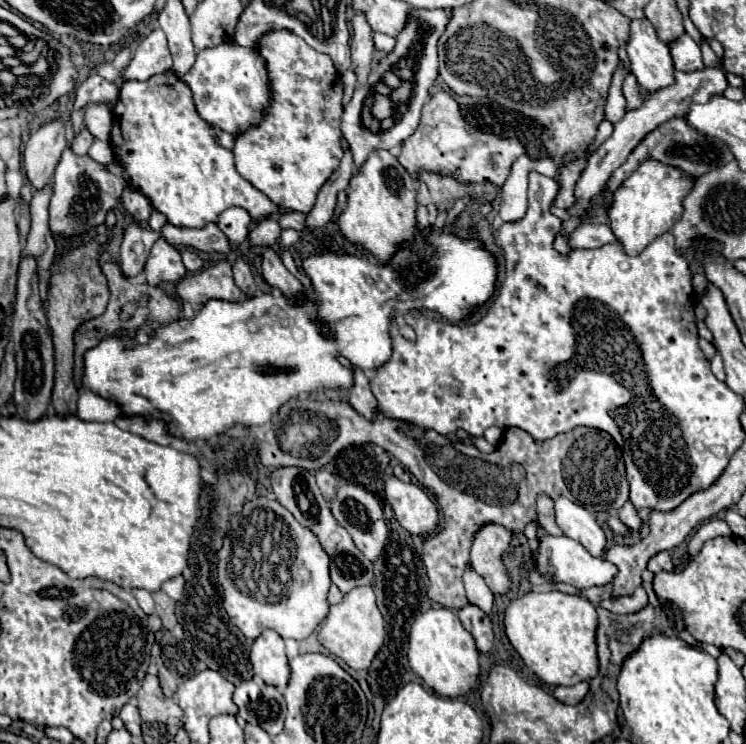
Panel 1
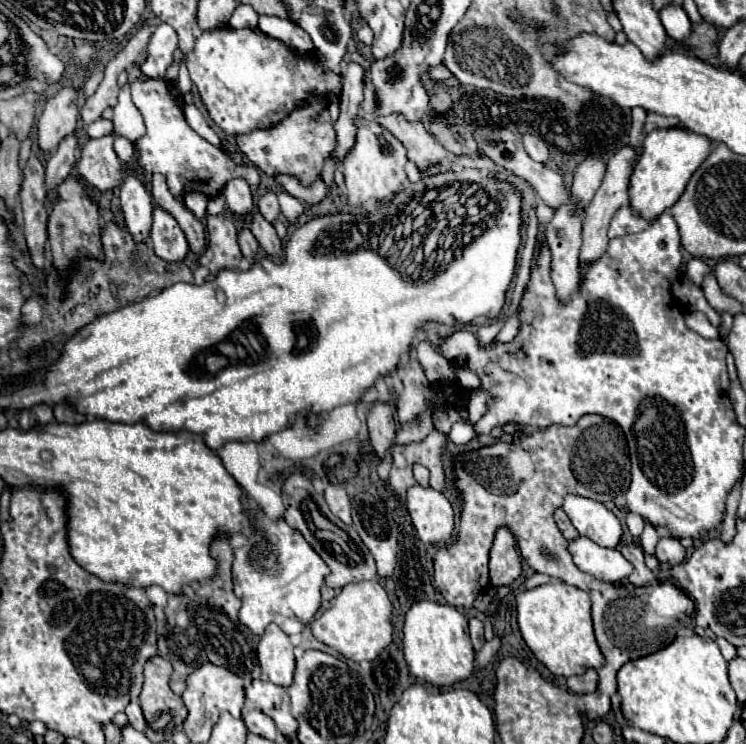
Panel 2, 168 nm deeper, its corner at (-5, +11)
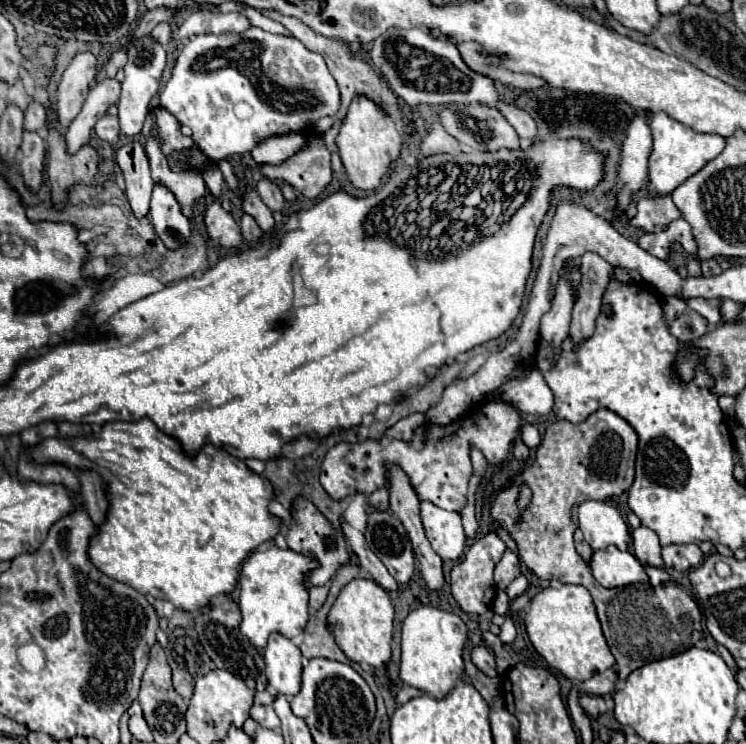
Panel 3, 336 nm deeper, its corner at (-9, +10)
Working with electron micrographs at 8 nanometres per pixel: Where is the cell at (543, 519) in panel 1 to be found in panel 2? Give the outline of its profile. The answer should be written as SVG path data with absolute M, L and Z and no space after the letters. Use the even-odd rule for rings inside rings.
M556 509L554 513L554 519L556 519L556 525L558 529L562 531L562 535L568 539L568 541L574 541L574 537L578 537L578 531L574 529L574 525L570 523L570 519L566 517L566 513L562 509Z

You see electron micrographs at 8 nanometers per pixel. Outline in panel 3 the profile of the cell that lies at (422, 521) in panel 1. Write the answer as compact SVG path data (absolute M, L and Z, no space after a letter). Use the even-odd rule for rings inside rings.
M420 502L426 538L442 560L458 560L466 546L466 534L458 512L446 512L432 502Z

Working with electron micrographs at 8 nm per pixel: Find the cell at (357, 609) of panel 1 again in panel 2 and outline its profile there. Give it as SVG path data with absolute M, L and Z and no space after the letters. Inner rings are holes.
M372 579L346 585L340 591L340 595L336 595L334 605L326 609L310 625L314 637L320 643L332 647L346 659L360 663L360 661L374 661L392 643L390 617L392 617L392 603L382 585L376 579Z

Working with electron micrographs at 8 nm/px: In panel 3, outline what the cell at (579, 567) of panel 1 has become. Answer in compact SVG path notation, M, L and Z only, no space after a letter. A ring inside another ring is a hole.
M616 546L596 550L588 560L588 566L592 568L592 576L606 588L618 588L648 580L642 564L630 552L620 552Z

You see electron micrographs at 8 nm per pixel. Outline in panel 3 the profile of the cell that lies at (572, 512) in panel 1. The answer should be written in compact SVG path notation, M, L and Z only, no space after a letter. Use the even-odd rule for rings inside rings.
M586 500L578 506L578 526L586 538L586 542L594 548L606 548L614 544L618 550L626 550L630 542L630 532L620 516L620 512L596 500Z

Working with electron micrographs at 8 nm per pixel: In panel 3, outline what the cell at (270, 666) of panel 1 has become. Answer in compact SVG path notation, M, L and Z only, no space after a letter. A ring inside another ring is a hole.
M278 632L270 634L268 646L264 648L268 686L284 696L298 694L302 672L300 660L302 660L300 648L292 640Z

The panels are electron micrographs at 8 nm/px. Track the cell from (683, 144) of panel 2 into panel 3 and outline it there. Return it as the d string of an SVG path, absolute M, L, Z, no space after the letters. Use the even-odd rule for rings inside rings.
M656 112L650 122L652 138L654 138L654 148L650 154L650 168L648 168L648 194L650 198L664 198L670 196L672 190L676 190L682 182L686 182L690 176L694 176L706 162L716 158L722 152L722 146L726 140L716 134L694 134L688 126L674 122L668 118L668 114Z

